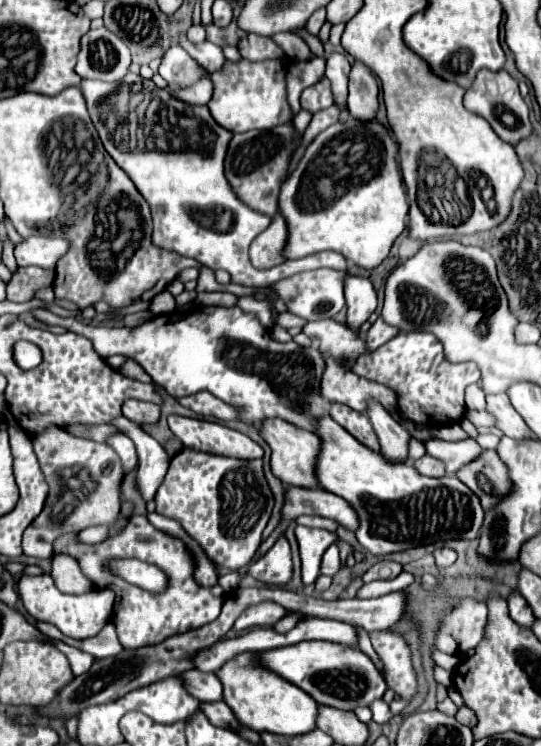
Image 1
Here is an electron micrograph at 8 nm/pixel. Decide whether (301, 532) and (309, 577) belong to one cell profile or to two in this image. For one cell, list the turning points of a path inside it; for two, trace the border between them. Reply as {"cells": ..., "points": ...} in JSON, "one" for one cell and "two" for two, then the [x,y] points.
{"cells":"one","points":[[308,555]]}

